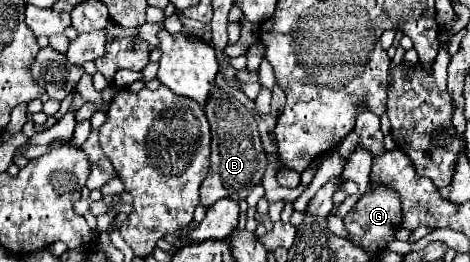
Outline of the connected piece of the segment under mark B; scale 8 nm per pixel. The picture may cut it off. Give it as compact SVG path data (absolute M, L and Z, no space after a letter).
M215 87L211 101L207 101L205 105L205 115L211 125L213 143L211 143L211 169L209 169L211 173L199 187L199 205L207 209L223 197L243 201L251 193L251 189L261 181L269 161L259 139L257 121L245 109L243 103L233 101L219 87Z

